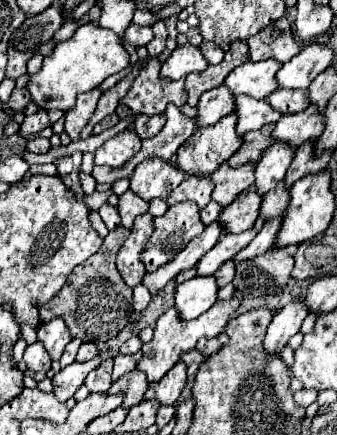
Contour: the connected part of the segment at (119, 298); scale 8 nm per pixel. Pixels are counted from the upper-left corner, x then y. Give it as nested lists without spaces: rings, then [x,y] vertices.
[[[119,226],[111,234],[107,234],[101,248],[67,276],[67,282],[61,288],[61,292],[39,308],[41,322],[49,322],[55,316],[63,316],[71,336],[83,342],[97,344],[99,354],[103,358],[113,358],[119,352],[121,344],[131,336],[129,322],[131,314],[135,312],[131,304],[131,288],[123,282],[115,266],[115,256],[123,246],[123,242],[127,240],[127,236],[129,230],[125,226]]]

